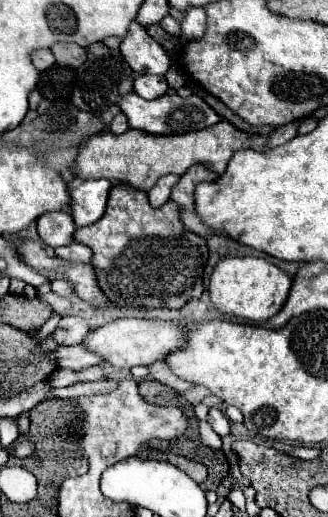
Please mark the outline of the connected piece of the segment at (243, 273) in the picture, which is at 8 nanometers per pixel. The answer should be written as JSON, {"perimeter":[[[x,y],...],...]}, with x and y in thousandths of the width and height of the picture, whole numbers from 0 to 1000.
{"perimeter":[[[689,497],[646,528],[640,578],[677,605],[793,625],[835,613],[866,594],[884,555],[890,536],[799,497]]]}

